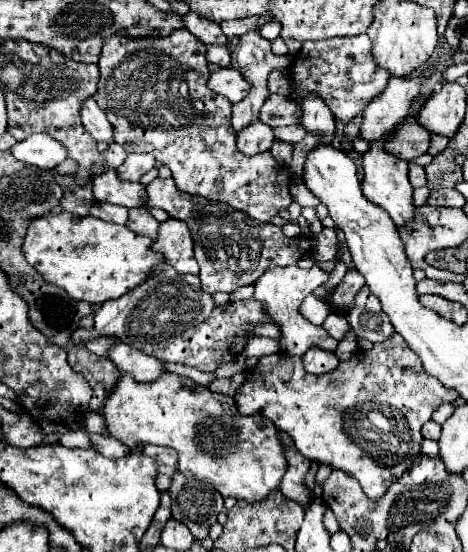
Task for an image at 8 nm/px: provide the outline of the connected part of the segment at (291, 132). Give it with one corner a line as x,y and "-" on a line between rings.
289,125
289,127
275,127
273,129
275,137
279,141
287,141
287,143
297,143
305,137
305,129
301,125

